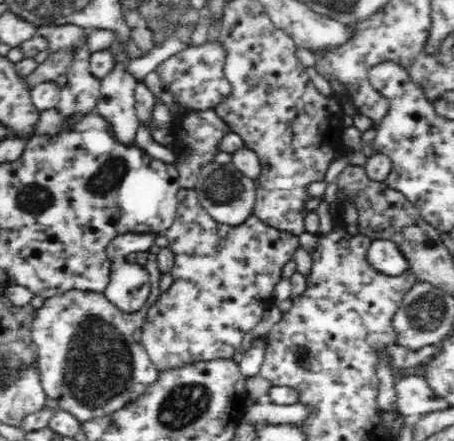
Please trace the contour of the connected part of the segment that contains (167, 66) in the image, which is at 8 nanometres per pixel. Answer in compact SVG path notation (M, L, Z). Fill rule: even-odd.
M207 41L200 46L190 44L173 57L161 61L155 71L162 89L171 93L181 107L196 111L214 109L232 89L224 74L225 58L226 53L220 41Z

